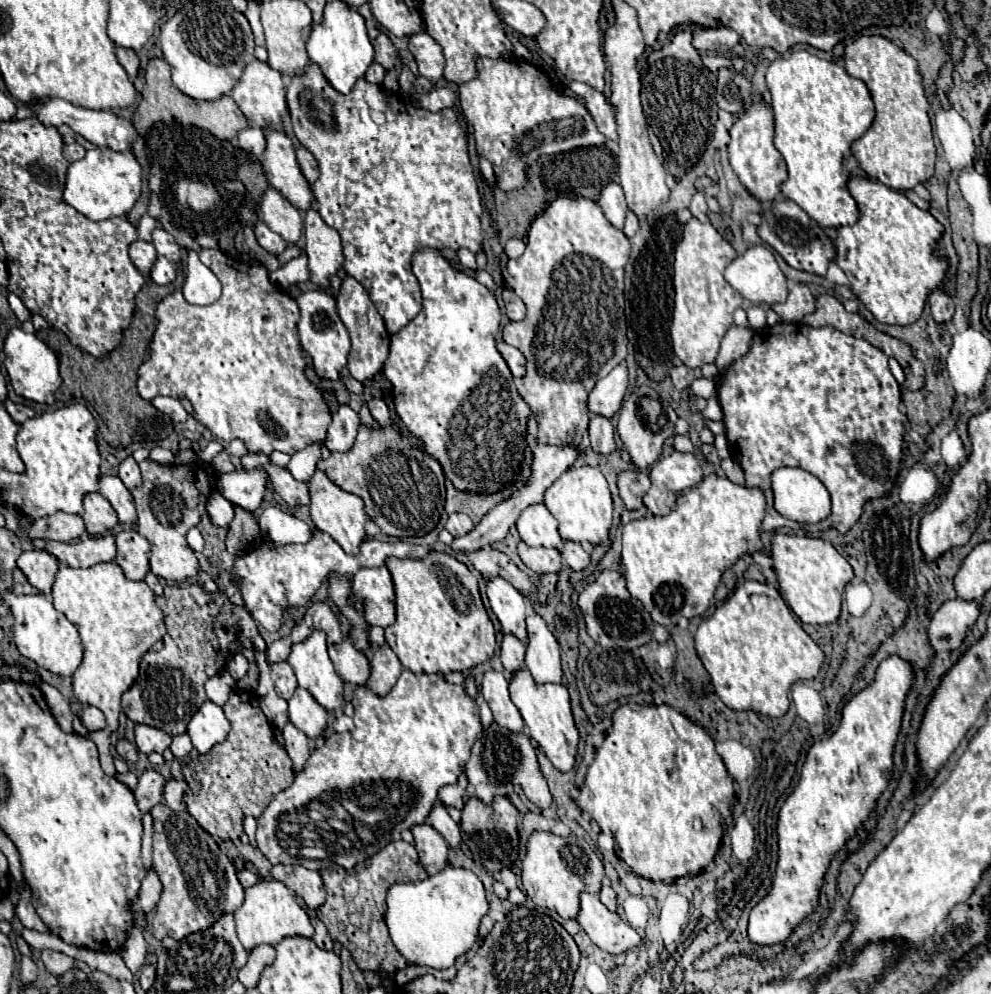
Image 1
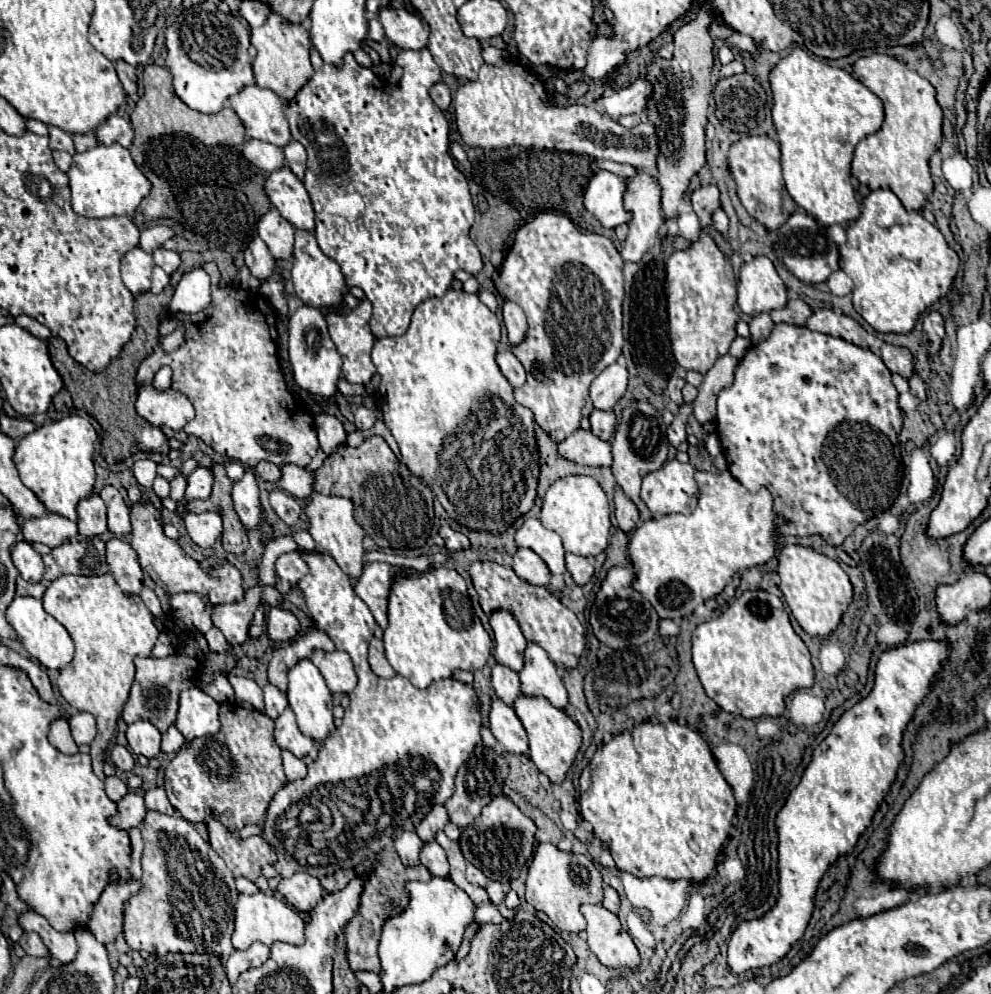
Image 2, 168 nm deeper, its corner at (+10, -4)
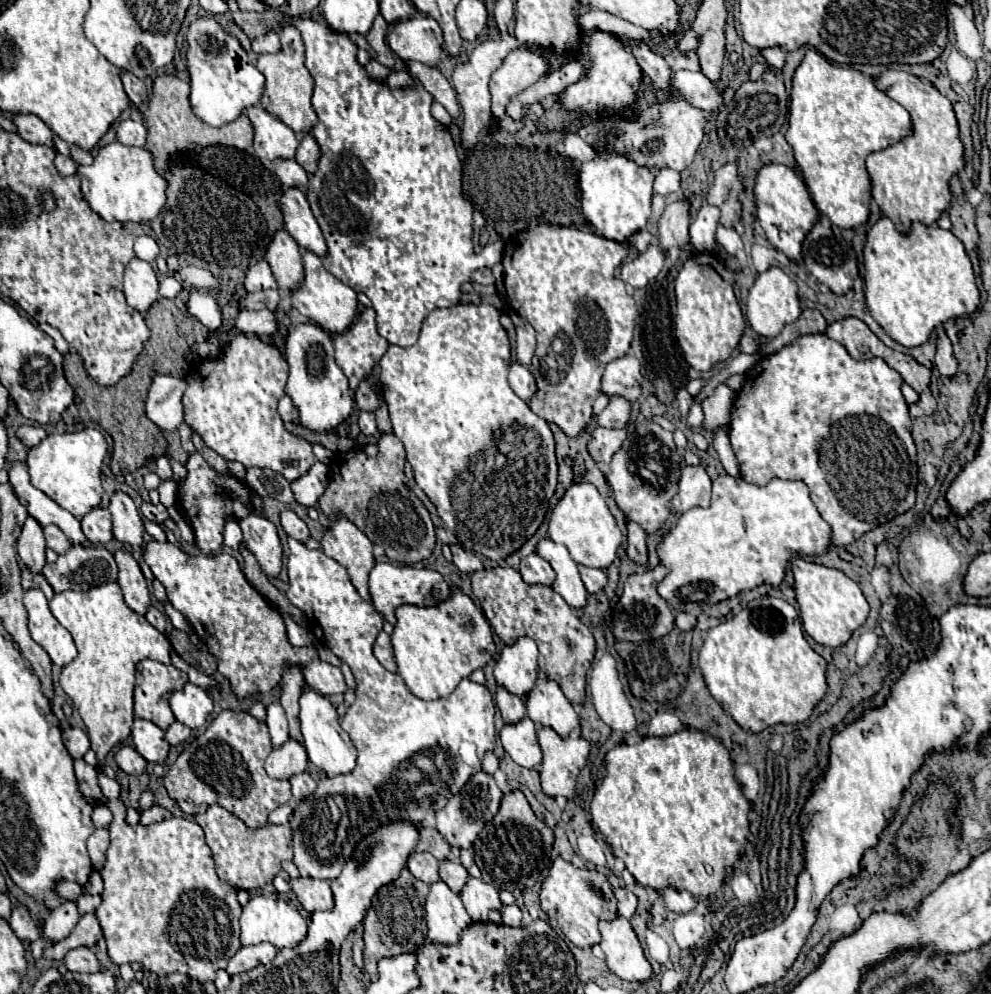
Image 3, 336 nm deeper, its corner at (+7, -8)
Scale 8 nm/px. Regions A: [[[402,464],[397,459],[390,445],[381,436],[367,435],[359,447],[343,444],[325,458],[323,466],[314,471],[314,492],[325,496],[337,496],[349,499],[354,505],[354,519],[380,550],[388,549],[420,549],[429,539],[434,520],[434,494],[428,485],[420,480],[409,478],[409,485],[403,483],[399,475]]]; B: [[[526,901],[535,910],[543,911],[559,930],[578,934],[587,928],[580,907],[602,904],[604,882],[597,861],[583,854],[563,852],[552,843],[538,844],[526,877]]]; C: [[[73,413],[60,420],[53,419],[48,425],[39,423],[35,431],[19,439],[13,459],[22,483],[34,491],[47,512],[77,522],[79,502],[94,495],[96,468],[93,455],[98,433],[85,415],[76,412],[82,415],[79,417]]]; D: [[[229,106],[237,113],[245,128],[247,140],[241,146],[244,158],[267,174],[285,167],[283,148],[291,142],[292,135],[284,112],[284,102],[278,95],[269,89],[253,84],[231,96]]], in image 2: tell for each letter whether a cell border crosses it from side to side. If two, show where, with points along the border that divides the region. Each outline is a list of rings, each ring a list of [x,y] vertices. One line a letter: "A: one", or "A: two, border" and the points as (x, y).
A: one
B: one
C: one
D: two, border (247, 139), (249, 137), (265, 140), (282, 148)

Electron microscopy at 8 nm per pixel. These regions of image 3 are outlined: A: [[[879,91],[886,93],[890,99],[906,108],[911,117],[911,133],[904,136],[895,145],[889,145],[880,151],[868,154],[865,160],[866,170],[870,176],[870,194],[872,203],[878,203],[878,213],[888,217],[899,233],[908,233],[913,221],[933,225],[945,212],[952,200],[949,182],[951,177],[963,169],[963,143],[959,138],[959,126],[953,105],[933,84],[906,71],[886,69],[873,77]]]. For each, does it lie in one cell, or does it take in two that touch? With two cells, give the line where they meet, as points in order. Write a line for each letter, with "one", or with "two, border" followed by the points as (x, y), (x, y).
A: one

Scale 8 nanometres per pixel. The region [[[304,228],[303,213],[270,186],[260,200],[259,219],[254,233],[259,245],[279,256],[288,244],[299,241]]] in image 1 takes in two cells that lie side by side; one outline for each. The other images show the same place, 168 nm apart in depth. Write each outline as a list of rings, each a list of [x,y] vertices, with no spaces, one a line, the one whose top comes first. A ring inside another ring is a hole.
[[[270,186],[260,200],[259,218],[272,231],[279,233],[287,244],[299,241],[304,228],[303,213]]]
[[[260,218],[254,227],[254,233],[259,245],[261,245],[263,249],[266,249],[266,251],[277,256],[286,251],[288,244],[285,242],[285,239],[283,239],[279,233],[276,233],[276,231],[269,229],[266,223]]]

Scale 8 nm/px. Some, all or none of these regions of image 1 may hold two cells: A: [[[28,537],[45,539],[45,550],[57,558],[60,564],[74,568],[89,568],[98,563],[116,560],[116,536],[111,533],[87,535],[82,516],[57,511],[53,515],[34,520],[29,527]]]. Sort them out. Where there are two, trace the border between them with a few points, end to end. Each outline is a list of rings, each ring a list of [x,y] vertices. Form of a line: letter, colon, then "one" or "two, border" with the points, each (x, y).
A: two, border (86, 535), (73, 541), (46, 540)

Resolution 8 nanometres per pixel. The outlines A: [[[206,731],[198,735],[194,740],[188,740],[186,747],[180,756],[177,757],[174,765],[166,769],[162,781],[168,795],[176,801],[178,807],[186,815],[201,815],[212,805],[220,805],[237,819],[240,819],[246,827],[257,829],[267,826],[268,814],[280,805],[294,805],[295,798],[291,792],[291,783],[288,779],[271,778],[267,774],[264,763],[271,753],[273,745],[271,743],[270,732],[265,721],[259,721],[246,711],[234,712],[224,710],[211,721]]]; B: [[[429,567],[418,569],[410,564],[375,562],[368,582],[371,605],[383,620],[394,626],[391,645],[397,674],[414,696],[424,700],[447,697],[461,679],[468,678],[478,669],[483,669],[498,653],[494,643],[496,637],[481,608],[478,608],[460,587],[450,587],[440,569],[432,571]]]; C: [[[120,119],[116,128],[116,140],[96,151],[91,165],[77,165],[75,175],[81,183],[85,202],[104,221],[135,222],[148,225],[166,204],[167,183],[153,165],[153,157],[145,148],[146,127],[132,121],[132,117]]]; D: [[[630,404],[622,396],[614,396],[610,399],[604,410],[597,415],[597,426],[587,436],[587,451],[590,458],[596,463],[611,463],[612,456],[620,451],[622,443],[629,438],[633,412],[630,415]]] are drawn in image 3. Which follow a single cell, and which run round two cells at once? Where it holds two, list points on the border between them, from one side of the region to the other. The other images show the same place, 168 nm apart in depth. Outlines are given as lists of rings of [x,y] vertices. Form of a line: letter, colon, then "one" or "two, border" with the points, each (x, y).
A: one
B: two, border (451, 587), (448, 597), (437, 604), (405, 603), (399, 606), (394, 612), (394, 626)
C: two, border (115, 141), (130, 145), (144, 148)
D: two, border (597, 426), (610, 428), (630, 426)

